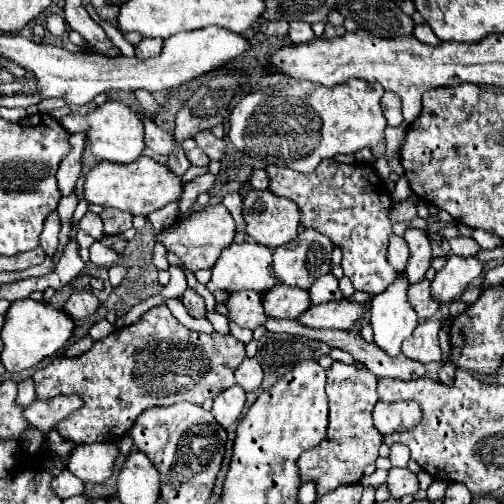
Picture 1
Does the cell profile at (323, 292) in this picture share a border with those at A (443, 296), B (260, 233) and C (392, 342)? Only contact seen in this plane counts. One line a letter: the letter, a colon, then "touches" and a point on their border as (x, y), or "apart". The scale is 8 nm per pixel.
A: apart
B: apart
C: apart

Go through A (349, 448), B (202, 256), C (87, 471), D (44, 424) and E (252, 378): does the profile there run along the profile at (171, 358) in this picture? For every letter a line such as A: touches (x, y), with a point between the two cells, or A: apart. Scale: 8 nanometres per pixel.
A: apart
B: apart
C: touches (95, 442)
D: touches (69, 412)
E: touches (234, 370)

